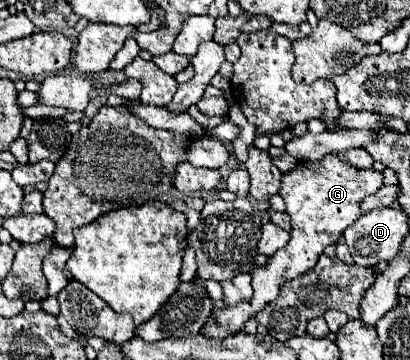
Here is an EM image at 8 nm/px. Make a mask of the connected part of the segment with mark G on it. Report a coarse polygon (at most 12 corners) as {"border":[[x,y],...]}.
{"border":[[336,153],[284,173],[288,245],[252,271],[252,299],[216,307],[226,339],[310,271],[360,217],[382,173]]}

